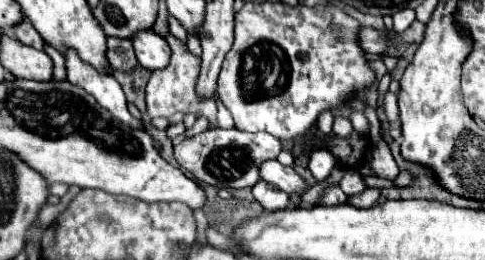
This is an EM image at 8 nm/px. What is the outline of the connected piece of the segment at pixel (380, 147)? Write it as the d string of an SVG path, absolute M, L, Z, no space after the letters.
M364 101L364 115L366 115L368 123L370 123L370 139L374 141L372 143L374 145L372 147L372 161L368 165L370 165L370 169L372 169L372 173L376 177L382 177L382 179L392 181L398 175L398 167L396 167L396 161L394 161L394 157L392 157L386 141L378 133L380 121L376 117L376 107L372 107L368 101Z

